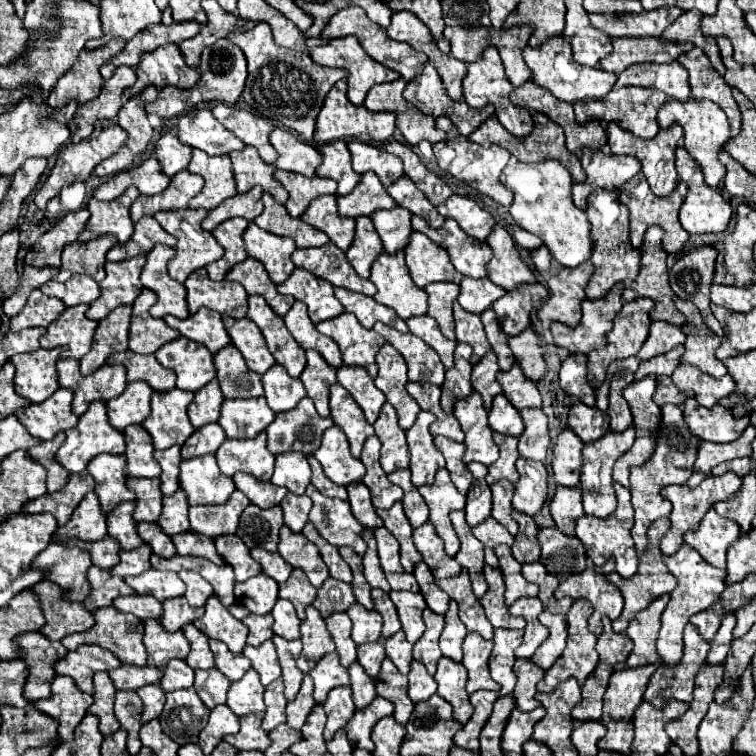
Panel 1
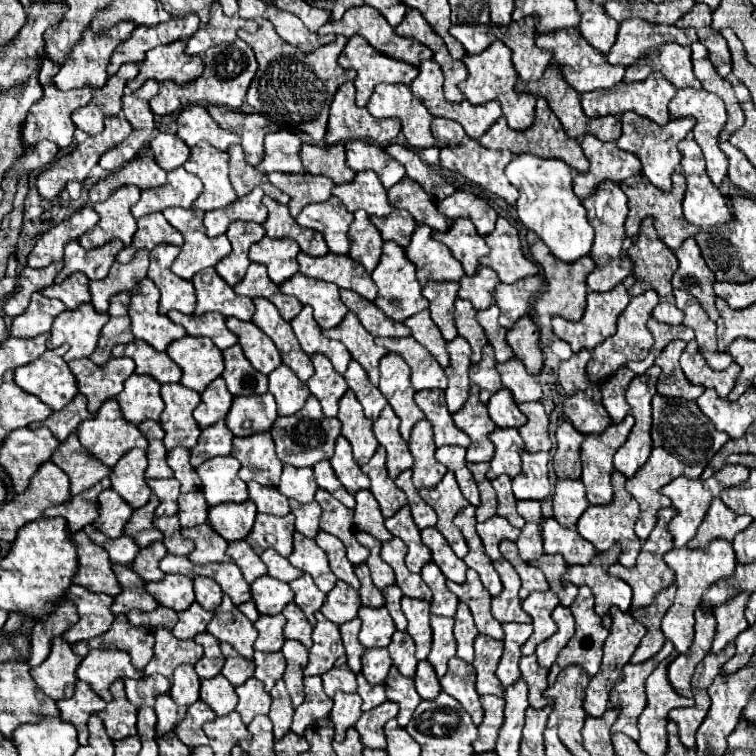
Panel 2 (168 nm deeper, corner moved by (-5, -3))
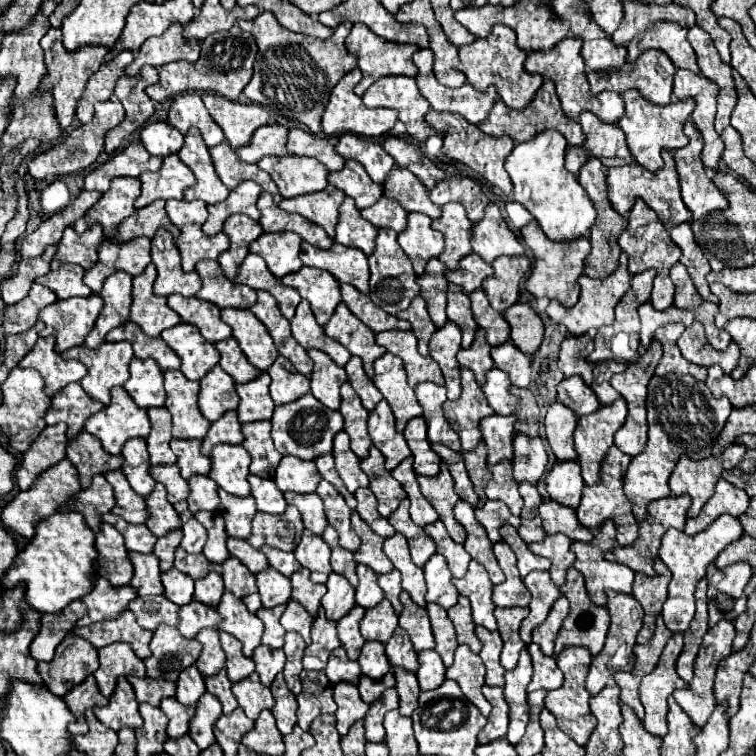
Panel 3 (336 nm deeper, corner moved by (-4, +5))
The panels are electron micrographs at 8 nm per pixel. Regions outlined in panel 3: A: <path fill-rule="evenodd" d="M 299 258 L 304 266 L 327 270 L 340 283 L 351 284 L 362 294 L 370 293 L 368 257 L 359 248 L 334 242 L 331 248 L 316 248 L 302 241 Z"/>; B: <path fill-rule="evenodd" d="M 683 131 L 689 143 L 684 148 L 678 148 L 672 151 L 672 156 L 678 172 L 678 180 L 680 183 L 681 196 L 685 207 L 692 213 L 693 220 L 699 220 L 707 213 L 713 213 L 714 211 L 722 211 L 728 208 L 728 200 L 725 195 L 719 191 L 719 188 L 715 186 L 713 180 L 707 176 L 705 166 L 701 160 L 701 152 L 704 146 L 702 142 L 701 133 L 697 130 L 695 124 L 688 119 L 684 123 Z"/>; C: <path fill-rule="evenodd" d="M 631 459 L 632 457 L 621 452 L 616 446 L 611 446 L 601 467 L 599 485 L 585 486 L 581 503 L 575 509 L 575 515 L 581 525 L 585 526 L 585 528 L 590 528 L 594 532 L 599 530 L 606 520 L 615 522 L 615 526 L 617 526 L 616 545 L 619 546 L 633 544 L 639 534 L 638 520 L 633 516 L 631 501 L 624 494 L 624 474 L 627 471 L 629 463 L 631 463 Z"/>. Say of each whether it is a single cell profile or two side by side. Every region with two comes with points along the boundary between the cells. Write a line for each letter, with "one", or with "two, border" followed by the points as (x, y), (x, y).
A: one
B: one
C: one

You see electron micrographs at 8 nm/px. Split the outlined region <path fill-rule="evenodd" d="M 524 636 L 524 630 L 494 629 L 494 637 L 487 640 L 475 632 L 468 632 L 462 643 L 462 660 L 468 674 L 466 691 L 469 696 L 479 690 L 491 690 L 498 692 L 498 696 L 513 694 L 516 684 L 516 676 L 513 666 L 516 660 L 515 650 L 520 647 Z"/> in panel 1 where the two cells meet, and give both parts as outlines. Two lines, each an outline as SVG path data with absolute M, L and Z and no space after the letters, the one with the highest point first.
M494 629L493 649L488 660L491 678L500 686L498 696L513 694L516 676L513 666L516 660L515 650L520 647L524 630Z
M468 632L462 643L462 660L468 674L466 691L469 696L479 690L500 690L491 678L488 660L493 649L493 640L487 640L475 632Z

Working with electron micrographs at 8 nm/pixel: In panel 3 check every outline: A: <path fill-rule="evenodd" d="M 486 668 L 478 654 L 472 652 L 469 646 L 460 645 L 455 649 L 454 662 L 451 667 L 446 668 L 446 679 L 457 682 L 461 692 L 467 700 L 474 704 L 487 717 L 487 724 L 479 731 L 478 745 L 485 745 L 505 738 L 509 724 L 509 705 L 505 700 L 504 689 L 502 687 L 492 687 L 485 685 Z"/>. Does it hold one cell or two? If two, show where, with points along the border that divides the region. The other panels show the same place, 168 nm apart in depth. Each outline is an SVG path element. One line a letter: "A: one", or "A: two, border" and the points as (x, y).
A: two, border (484, 684), (481, 687), (481, 692), (491, 705), (487, 717)

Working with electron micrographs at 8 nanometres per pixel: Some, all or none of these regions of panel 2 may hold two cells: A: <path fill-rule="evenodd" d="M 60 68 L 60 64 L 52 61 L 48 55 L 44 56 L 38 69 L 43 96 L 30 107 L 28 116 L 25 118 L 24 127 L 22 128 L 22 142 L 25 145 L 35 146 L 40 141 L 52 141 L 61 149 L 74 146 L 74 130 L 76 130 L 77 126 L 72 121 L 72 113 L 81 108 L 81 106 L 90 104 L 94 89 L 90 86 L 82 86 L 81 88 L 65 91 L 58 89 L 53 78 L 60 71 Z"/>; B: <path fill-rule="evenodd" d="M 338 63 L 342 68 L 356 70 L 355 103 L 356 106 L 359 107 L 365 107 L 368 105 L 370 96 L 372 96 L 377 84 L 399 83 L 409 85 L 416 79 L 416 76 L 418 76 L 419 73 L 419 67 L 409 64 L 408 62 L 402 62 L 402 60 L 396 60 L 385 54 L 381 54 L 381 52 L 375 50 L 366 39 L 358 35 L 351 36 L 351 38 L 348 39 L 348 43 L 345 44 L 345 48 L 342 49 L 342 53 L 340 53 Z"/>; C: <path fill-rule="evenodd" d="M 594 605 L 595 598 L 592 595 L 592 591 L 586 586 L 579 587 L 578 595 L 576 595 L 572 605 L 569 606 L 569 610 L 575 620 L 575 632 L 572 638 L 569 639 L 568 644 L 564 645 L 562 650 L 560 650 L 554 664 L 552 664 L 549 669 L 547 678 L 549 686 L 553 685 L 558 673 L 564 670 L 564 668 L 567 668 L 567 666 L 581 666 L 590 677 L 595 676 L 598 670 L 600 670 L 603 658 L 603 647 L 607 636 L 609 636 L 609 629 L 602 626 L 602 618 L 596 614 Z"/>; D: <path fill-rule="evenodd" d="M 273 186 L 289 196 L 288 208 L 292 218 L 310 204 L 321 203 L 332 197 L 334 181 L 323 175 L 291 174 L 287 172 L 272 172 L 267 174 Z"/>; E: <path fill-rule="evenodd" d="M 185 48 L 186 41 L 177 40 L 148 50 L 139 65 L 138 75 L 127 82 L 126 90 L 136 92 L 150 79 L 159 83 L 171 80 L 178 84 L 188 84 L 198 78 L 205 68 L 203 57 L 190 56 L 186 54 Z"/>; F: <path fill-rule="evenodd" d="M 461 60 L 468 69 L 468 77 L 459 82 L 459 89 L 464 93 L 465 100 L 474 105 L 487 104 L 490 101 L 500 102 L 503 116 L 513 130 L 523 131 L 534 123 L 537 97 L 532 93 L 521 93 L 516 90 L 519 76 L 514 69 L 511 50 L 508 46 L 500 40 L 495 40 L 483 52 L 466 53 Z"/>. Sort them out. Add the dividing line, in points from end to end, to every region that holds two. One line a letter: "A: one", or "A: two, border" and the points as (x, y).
A: one
B: one
C: one
D: one
E: one
F: one

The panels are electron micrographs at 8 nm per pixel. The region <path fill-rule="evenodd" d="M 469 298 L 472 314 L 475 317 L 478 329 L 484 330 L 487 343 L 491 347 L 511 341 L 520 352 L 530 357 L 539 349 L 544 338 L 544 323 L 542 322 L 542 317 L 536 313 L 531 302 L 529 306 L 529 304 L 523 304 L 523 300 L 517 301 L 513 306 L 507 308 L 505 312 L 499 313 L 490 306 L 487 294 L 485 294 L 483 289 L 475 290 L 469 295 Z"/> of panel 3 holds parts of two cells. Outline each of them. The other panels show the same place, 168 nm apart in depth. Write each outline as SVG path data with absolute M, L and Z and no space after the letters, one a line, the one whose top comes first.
M483 289L475 290L469 295L472 314L478 329L486 333L487 343L491 347L510 341L510 327L503 313L496 312L490 306L487 294Z
M520 300L507 308L503 317L509 323L510 341L526 356L533 356L544 338L544 323L536 313L533 304L523 304Z

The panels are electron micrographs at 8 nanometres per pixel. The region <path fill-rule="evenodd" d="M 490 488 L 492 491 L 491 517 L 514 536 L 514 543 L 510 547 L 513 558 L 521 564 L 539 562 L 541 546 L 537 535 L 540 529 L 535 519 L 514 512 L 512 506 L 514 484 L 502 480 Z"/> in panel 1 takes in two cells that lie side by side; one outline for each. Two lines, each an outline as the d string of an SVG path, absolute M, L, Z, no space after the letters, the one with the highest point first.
M507 480L499 481L490 486L492 491L492 510L491 517L507 528L509 534L517 535L519 531L518 523L514 521L514 507L512 498L514 494L514 484Z
M518 513L512 514L512 517L519 527L517 535L514 536L514 543L510 547L513 558L521 564L539 562L541 546L537 535L540 529L535 519Z

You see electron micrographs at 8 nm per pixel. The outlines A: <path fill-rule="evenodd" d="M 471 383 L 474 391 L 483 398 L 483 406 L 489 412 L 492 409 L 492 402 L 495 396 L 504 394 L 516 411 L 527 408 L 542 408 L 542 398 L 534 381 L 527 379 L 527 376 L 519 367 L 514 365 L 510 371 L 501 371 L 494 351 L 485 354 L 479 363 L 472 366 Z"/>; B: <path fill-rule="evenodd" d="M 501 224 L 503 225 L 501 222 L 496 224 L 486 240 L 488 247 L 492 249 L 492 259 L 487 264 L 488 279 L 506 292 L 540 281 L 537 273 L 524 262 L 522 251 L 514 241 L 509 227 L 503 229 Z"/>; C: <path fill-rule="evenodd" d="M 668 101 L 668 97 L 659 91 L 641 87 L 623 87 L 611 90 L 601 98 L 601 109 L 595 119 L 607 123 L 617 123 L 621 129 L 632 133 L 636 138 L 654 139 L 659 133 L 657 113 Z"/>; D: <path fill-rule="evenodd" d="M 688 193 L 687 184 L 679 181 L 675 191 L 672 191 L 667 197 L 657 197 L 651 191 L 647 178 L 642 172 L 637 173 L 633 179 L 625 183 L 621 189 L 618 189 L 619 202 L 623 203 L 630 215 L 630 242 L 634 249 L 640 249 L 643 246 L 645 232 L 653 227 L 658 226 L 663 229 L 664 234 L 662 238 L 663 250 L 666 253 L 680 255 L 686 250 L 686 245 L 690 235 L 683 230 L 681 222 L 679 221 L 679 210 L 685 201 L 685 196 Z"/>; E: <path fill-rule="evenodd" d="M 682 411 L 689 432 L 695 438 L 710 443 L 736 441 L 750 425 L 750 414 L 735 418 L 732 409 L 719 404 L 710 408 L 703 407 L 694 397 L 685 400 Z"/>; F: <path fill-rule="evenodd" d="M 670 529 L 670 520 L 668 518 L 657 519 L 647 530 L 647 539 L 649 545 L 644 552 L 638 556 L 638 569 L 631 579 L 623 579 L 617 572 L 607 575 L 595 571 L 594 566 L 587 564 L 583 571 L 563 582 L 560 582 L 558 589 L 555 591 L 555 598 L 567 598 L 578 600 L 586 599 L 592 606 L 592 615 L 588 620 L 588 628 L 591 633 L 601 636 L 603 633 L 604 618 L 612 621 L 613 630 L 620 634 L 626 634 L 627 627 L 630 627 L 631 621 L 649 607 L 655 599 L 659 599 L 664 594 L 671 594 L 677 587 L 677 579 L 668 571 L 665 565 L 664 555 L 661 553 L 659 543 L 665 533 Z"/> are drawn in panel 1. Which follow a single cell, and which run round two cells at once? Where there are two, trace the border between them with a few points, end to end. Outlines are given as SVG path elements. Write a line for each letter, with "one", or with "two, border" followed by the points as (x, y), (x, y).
A: two, border (500, 370), (495, 377), (503, 388), (504, 393)
B: one
C: one
D: one
E: one
F: two, border (606, 575), (606, 578), (618, 590), (623, 599), (622, 610), (618, 617), (612, 621)

